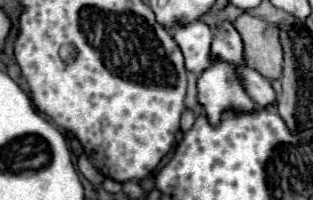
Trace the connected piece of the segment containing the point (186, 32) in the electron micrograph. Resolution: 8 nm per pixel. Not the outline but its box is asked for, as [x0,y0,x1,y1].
[172,20,214,74]

